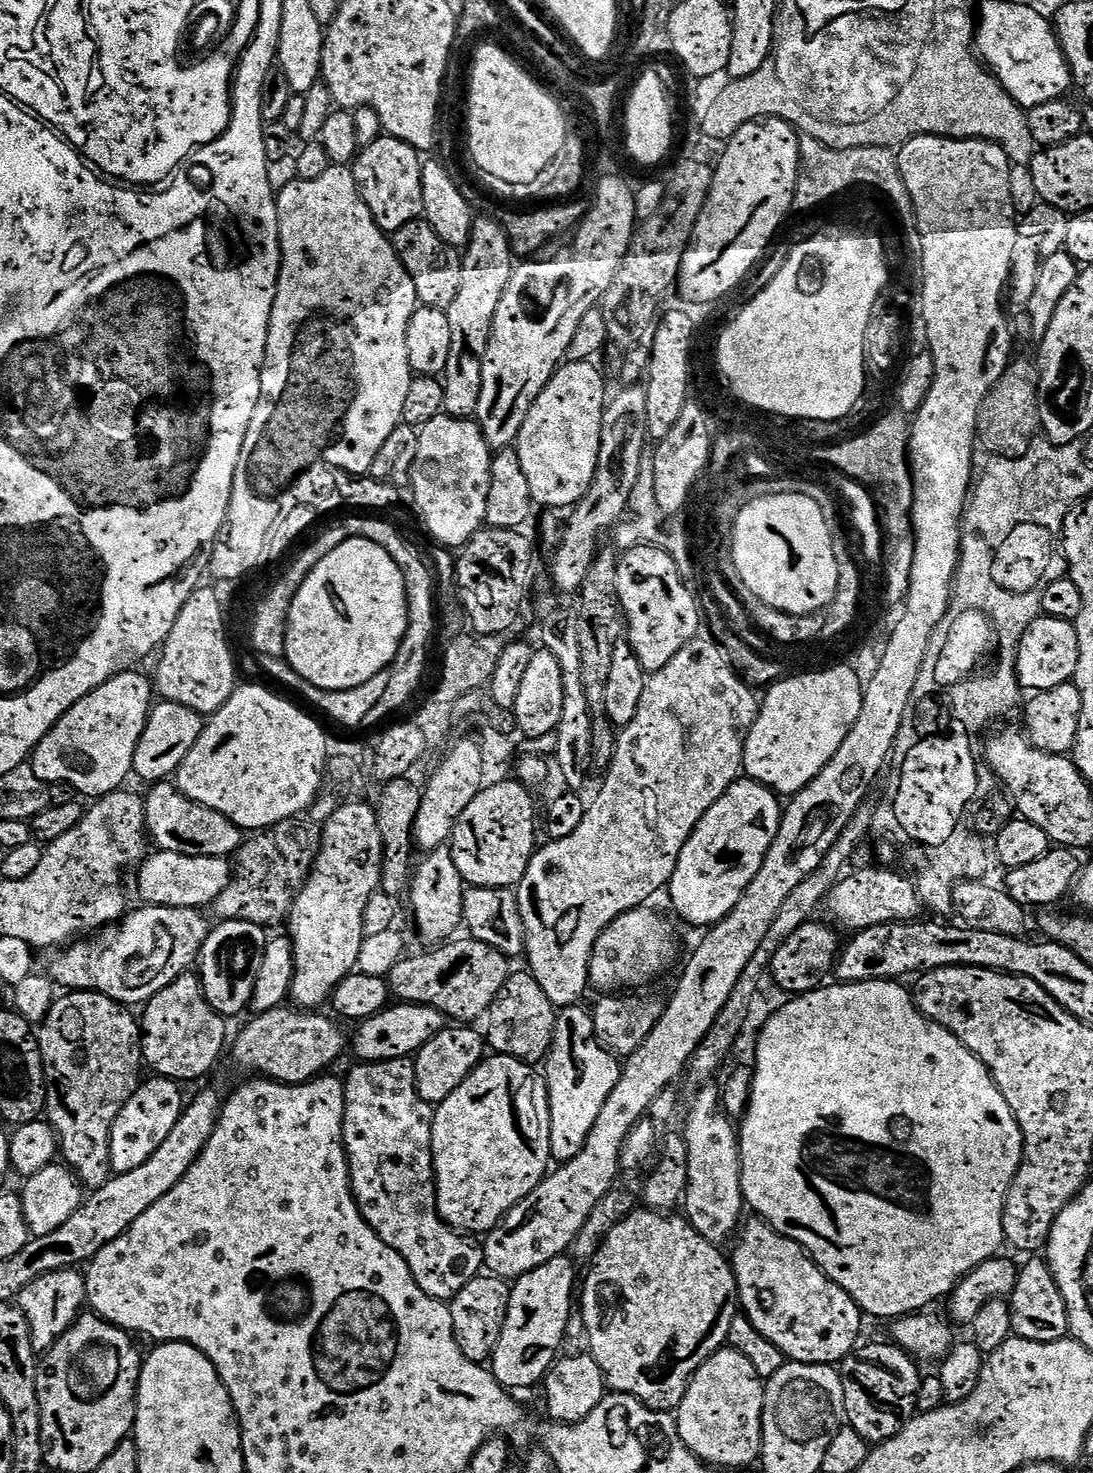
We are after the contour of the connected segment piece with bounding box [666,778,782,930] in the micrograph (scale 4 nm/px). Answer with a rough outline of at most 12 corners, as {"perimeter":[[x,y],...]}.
{"perimeter":[[756,780],[731,784],[690,834],[666,896],[699,930],[762,866],[782,815]]}

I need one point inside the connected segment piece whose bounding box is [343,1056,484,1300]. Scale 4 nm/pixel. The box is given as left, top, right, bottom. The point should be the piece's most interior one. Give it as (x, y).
(387, 1125)

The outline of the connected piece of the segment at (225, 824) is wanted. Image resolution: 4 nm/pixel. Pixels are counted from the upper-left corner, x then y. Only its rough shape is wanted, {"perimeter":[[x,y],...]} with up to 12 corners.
{"perimeter":[[172,782],[144,801],[161,852],[235,857],[245,829]]}

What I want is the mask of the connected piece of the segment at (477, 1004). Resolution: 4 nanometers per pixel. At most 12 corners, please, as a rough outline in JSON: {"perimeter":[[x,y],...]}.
{"perimeter":[[471,938],[405,955],[391,995],[476,1022],[509,957]]}

